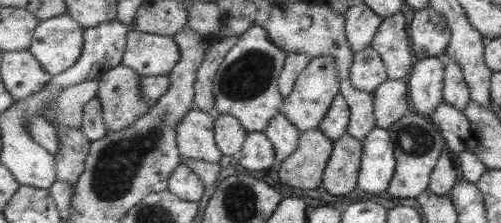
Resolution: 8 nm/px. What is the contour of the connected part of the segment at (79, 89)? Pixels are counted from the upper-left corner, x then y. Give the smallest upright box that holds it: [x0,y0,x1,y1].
[48,79,100,129]

